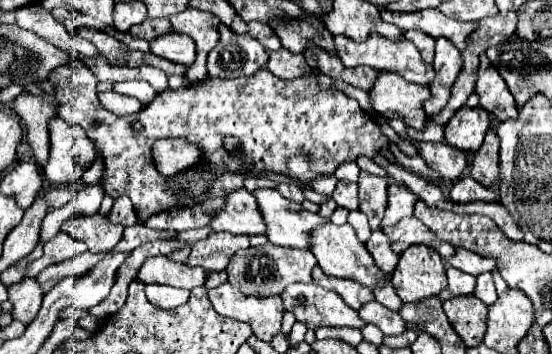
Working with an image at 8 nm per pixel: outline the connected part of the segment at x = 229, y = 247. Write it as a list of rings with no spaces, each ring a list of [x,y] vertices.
[[[212,232],[206,240],[200,240],[200,242],[192,244],[192,252],[188,256],[188,264],[190,266],[202,266],[206,272],[220,272],[230,262],[230,258],[238,250],[244,250],[244,248],[248,248],[248,238],[246,236],[234,236],[234,234],[226,234],[226,232],[214,234]]]

